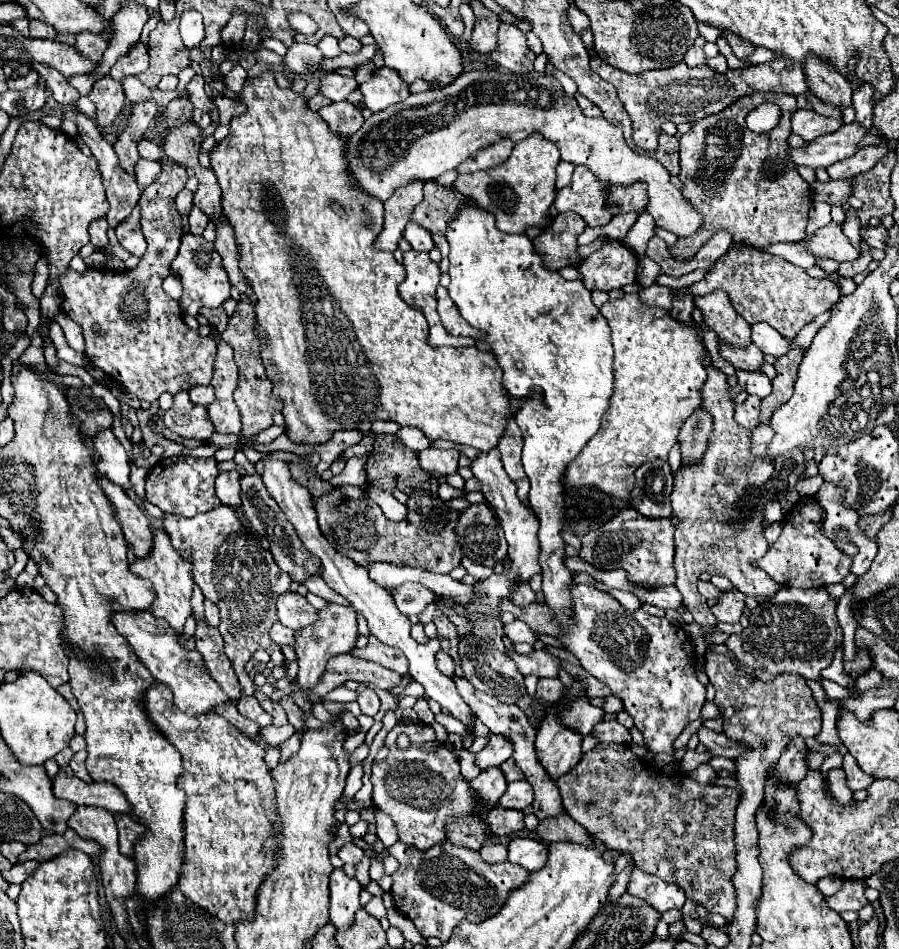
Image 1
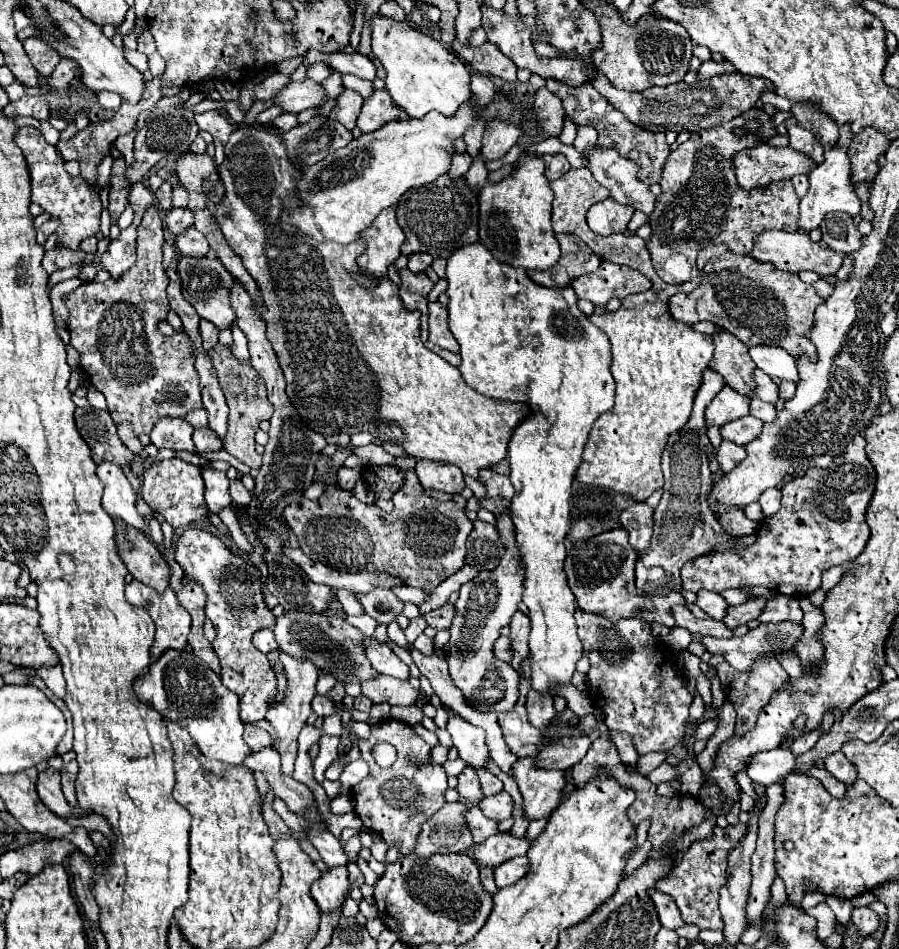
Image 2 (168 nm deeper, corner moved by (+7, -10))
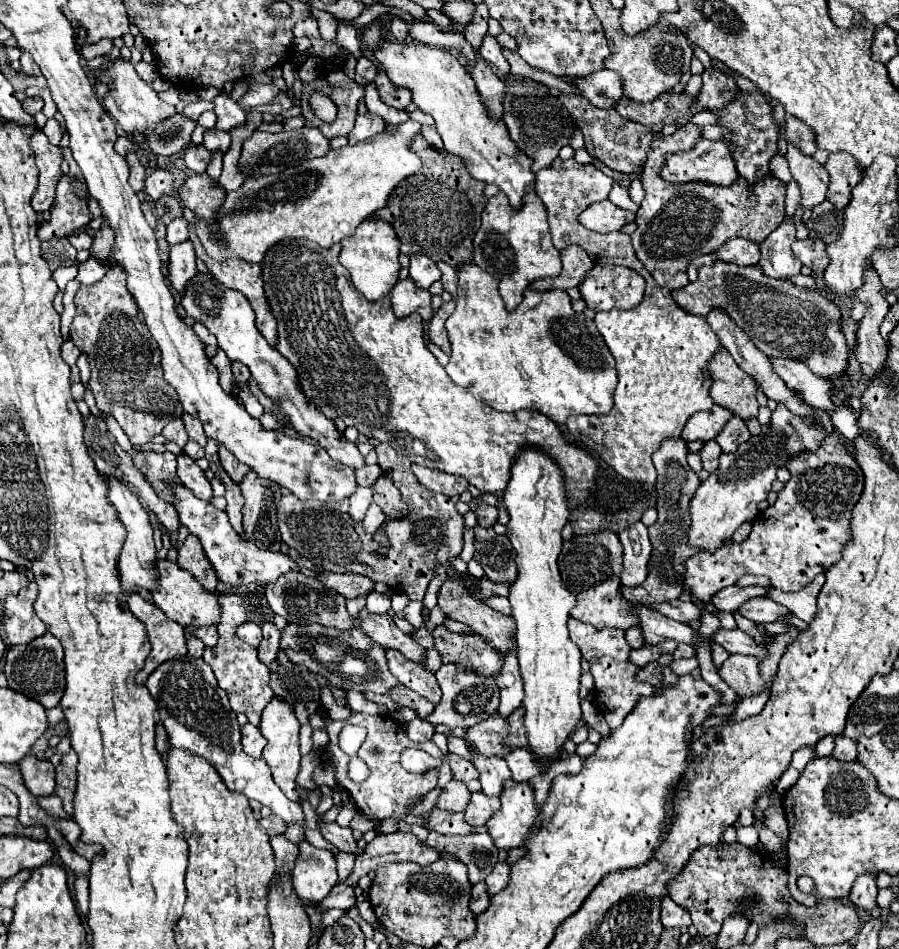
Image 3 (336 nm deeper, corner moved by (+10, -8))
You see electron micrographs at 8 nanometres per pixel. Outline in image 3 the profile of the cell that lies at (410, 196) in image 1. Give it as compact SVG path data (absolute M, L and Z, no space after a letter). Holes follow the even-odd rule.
M366 218L354 232L354 236L342 240L340 264L350 272L350 280L354 288L368 300L380 300L390 294L390 288L398 282L398 236L394 236L394 228L378 218Z

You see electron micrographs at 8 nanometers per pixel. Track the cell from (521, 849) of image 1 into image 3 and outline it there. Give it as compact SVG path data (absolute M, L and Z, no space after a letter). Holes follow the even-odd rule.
M498 862L494 866L494 870L486 876L486 886L490 894L500 892L500 888L504 888L510 880L510 864L508 862Z

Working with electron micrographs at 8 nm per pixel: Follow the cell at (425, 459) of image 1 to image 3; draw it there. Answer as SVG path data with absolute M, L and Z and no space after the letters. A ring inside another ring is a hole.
M412 464L412 470L416 474L416 478L430 490L434 492L442 492L446 496L460 496L464 490L468 490L468 480L462 480L462 476L452 476L452 474L444 474L438 470L430 470L430 468L422 468L418 464Z

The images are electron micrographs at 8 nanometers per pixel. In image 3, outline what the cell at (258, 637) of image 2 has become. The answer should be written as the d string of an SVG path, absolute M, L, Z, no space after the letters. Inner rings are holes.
M244 622L236 630L236 634L238 634L238 638L242 638L244 642L248 642L254 648L258 648L260 642L262 642L262 630L260 630L260 626L256 622Z

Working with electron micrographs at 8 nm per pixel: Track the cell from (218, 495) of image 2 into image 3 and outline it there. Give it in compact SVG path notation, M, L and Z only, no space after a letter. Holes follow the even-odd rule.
M180 454L178 456L178 478L184 482L186 488L190 488L200 500L210 500L212 498L212 486L210 480L206 478L204 470L194 464L192 458Z

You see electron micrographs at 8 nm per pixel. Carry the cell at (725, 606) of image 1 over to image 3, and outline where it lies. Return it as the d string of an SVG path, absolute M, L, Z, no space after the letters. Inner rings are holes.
M750 598L746 600L738 614L742 614L744 618L756 622L756 624L764 624L764 622L776 622L780 616L784 616L788 612L788 608L784 608L782 604L776 604L774 600L770 598Z

